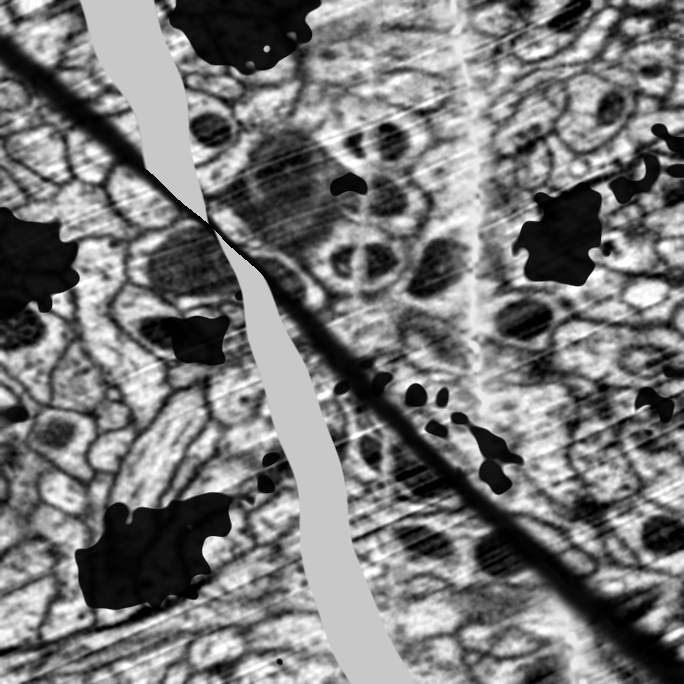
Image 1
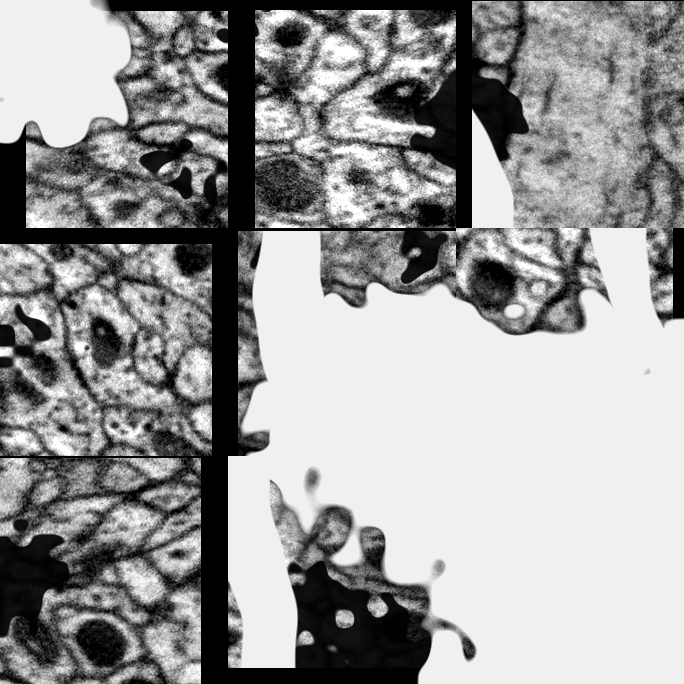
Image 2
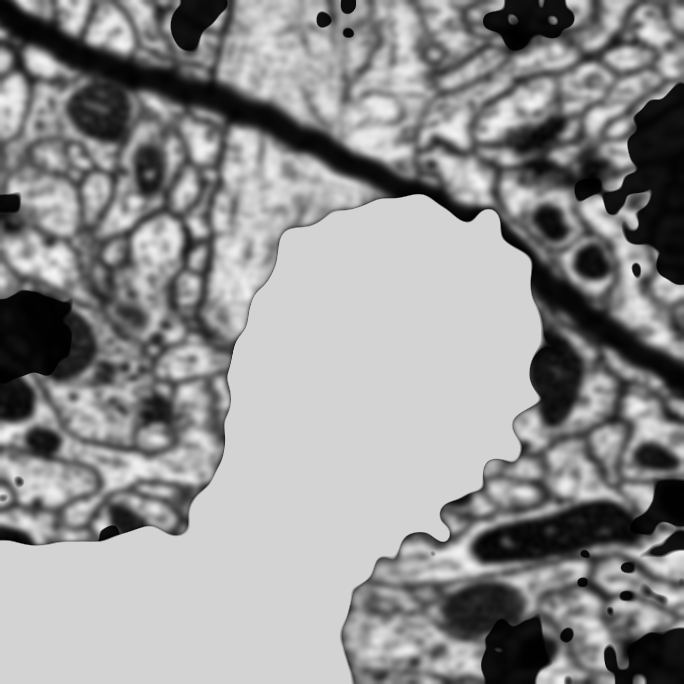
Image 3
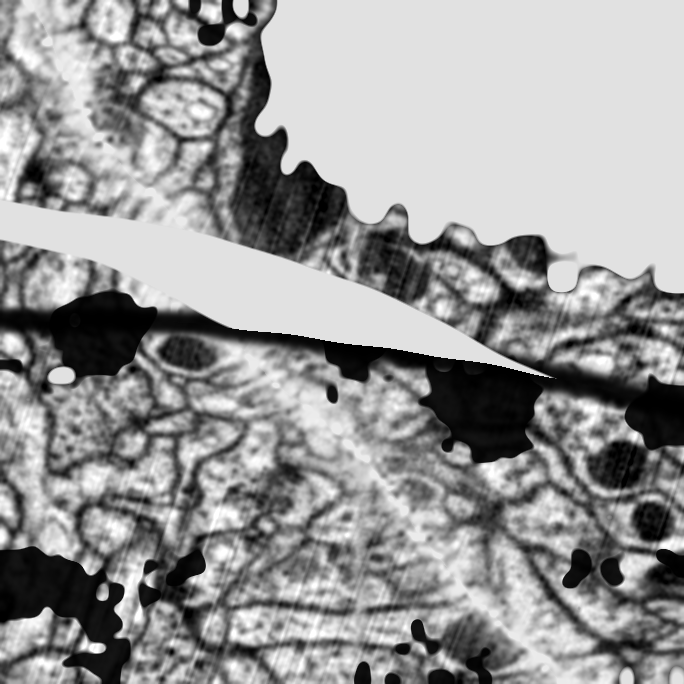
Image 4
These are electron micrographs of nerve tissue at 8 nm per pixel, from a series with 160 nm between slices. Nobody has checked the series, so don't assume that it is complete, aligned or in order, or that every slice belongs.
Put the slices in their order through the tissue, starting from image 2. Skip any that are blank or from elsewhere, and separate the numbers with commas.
2, 3, 4, 1

